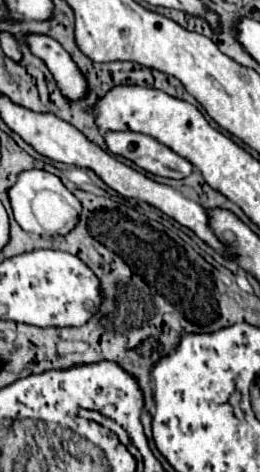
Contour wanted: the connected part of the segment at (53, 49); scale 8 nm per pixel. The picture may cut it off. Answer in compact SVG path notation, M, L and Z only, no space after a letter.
M30 33L24 37L28 49L40 57L48 69L52 71L56 83L60 85L62 93L68 99L82 99L86 93L86 81L84 77L80 77L80 69L76 69L76 63L72 61L72 57L68 57L68 53L64 51L64 47L48 37L48 35L38 35L38 33Z

